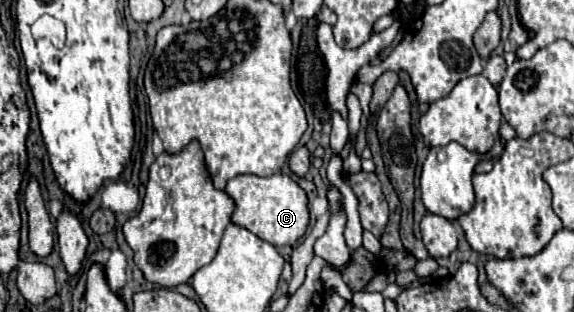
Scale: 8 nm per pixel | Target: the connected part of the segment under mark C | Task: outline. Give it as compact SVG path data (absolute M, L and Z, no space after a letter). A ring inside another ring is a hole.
M243 174L227 182L225 192L235 200L237 210L233 212L233 222L255 232L259 238L267 240L273 246L291 246L303 238L309 226L309 208L305 190L287 174L273 174L269 178Z

